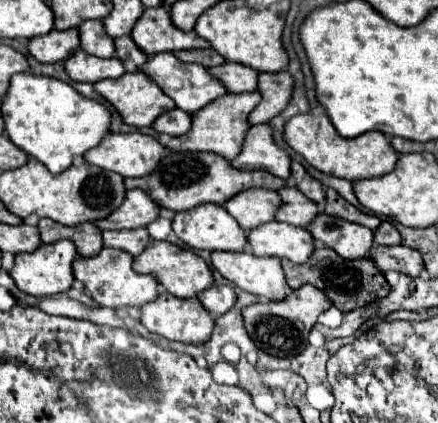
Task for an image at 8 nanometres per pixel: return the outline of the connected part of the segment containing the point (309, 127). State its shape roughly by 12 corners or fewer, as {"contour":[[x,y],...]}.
{"contour":[[326,114],[292,116],[284,140],[316,170],[384,176],[398,154],[382,132],[346,140]]}

